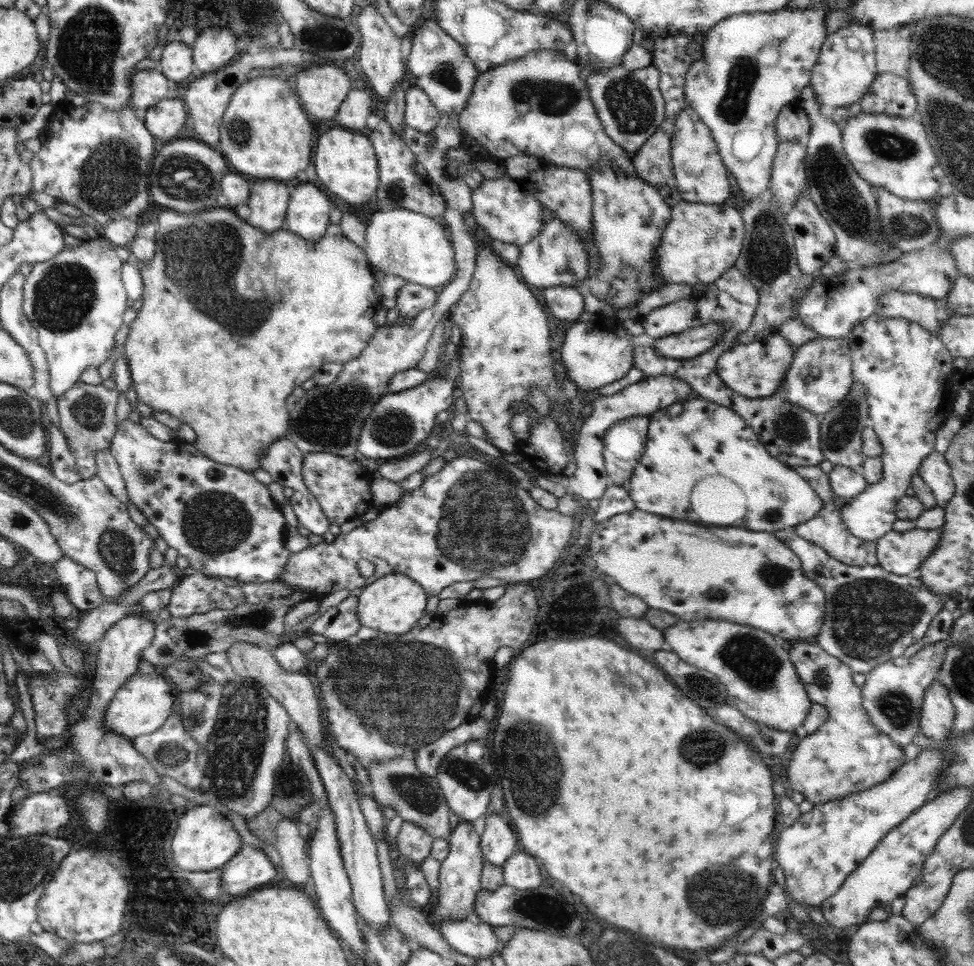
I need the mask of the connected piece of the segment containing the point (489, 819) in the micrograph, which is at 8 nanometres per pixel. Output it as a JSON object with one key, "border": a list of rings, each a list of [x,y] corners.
{"border":[[[488,812],[481,836],[481,851],[486,861],[500,868],[511,854],[519,851],[516,831],[506,815]]]}

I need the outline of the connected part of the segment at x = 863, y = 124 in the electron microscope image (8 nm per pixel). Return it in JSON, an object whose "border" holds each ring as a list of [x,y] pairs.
{"border":[[[862,112],[848,119],[846,128],[842,131],[842,144],[850,164],[860,178],[900,198],[928,202],[930,198],[939,194],[938,189],[945,181],[944,171],[938,164],[937,154],[934,154],[933,147],[930,147],[924,126],[916,117],[900,118],[900,116]]]}

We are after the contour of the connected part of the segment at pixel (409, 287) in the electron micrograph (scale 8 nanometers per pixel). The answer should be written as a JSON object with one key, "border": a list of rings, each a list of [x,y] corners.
{"border":[[[406,283],[404,286],[400,287],[397,292],[395,306],[398,307],[399,314],[401,316],[411,316],[413,312],[420,312],[421,310],[426,310],[432,308],[438,300],[438,289],[428,288],[427,286],[422,286],[420,284]]]}

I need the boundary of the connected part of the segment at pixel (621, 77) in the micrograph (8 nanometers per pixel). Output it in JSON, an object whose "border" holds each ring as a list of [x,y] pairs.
{"border":[[[654,63],[630,72],[621,64],[612,68],[586,68],[580,65],[584,73],[588,92],[596,115],[602,121],[606,135],[624,151],[635,153],[642,147],[648,138],[659,129],[660,124],[666,119],[665,101],[659,89],[660,71]]]}

